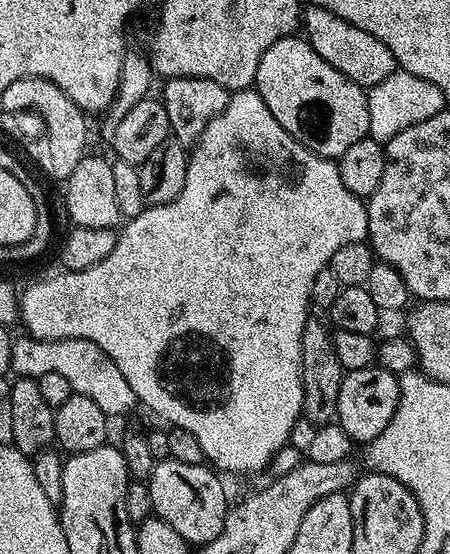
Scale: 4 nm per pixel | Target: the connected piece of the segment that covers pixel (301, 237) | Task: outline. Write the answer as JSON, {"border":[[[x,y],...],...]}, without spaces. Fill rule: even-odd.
{"border":[[[254,88],[249,90],[235,90],[231,93],[224,112],[220,112],[204,128],[204,132],[189,151],[188,157],[190,160],[188,164],[188,176],[184,176],[184,188],[180,188],[180,196],[176,196],[176,200],[172,200],[168,204],[160,204],[159,206],[147,206],[144,212],[140,212],[140,216],[129,219],[117,231],[118,239],[116,240],[116,248],[112,248],[112,252],[105,260],[100,260],[100,264],[92,264],[92,268],[84,268],[83,270],[66,270],[65,272],[61,272],[62,274],[56,275],[55,278],[42,278],[39,282],[32,283],[26,291],[23,289],[20,294],[20,322],[21,325],[26,325],[25,333],[29,337],[36,338],[40,341],[56,341],[58,338],[80,338],[82,340],[92,341],[115,362],[117,368],[123,374],[124,379],[131,386],[132,392],[135,393],[137,401],[142,406],[143,404],[146,405],[156,417],[163,418],[166,422],[171,422],[169,424],[171,427],[183,430],[184,432],[192,432],[192,436],[196,436],[196,441],[199,442],[200,448],[204,448],[206,462],[215,471],[221,472],[223,475],[254,474],[257,470],[266,470],[271,465],[277,453],[282,450],[283,446],[289,443],[293,425],[296,424],[298,419],[302,418],[304,388],[302,387],[300,340],[302,339],[304,324],[308,317],[308,311],[306,309],[311,309],[312,306],[310,301],[312,280],[316,280],[318,273],[329,267],[332,256],[336,256],[337,250],[344,248],[344,244],[367,241],[368,212],[366,211],[366,202],[363,199],[357,198],[352,192],[348,192],[348,188],[344,188],[344,180],[340,180],[337,161],[313,154],[311,150],[299,144],[287,130],[280,128],[280,120],[276,120],[276,116],[272,116],[272,112],[268,112],[268,104],[264,104],[264,100],[258,95],[257,89]]]}

